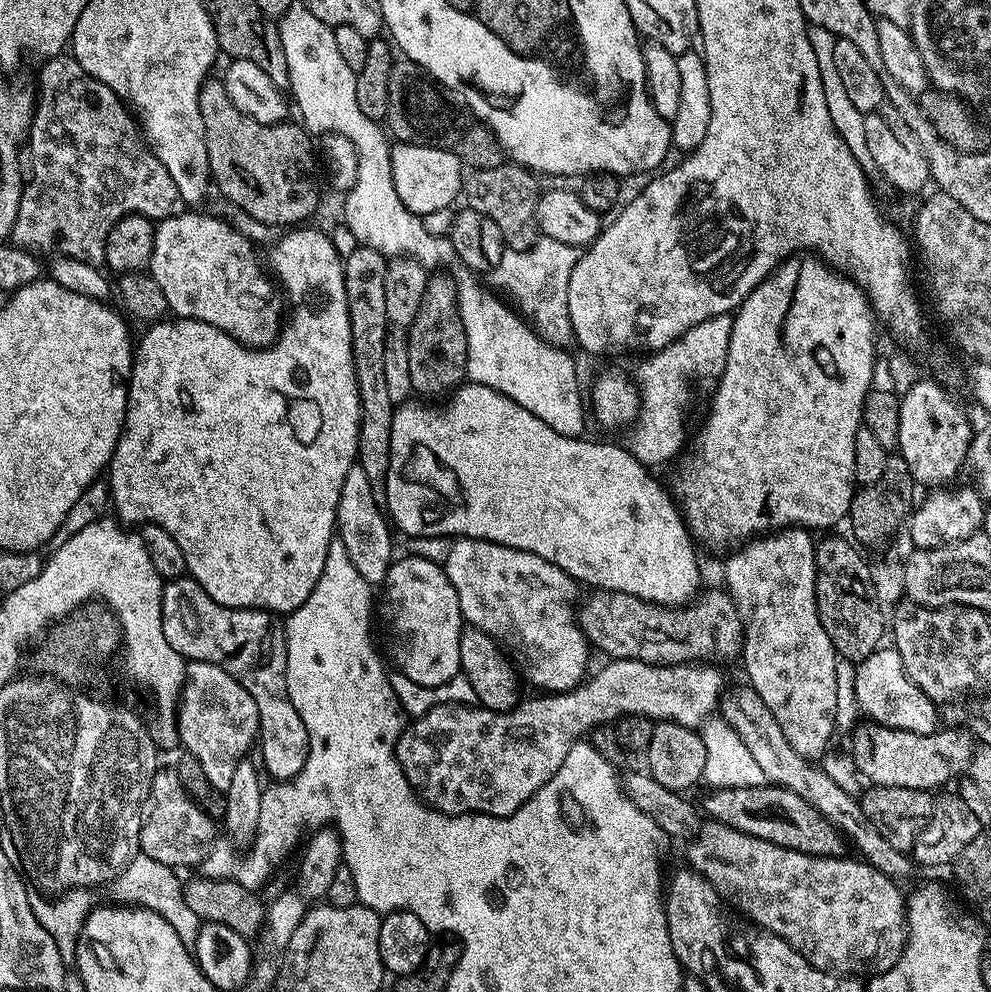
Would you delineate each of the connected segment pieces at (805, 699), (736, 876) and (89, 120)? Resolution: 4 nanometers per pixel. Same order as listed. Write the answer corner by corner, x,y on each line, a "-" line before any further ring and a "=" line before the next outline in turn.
781,528
729,551
728,561
724,564
723,587
733,600
739,621
743,624
742,659
744,672
748,675
747,683
762,698
770,713
774,714
790,746
807,761
816,762
829,751
832,732
837,731
838,653
819,620
816,594
812,588
808,588
808,580
812,580
812,568
816,565
817,541
812,540
812,536
813,533
807,528
=
717,822
705,823
692,843
696,848
687,845
687,867
699,876
712,876
716,891
731,907
733,904
737,908
735,911
741,917
750,921
756,916
751,923
757,928
772,932
787,943
796,940
796,944
800,944
801,954
818,970
831,973
838,966
853,968
858,974
879,974
890,971
903,954
904,942
908,939
905,893
900,893
901,885
891,876
882,874
862,859
815,856
813,860
808,860
804,853
793,849
780,852
782,846
774,842
751,837
=
71,54
48,58
39,68
40,92
38,88
34,96
30,131
32,177
27,177
20,193
18,218
10,237
15,247
80,259
80,252
96,252
96,244
104,244
108,236
104,228
112,228
123,216
135,214
159,222
185,211
184,199
174,186
174,178
170,178
170,170
158,162
133,113
110,86
86,74

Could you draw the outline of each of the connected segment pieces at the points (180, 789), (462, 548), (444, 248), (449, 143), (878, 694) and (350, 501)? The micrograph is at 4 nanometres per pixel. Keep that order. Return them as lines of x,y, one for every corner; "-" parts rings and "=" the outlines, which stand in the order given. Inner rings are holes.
161,767
152,775
152,785
148,791
146,801
146,815
140,825
140,852
143,855
154,858
154,862
162,862
166,866
177,870
183,870
193,864
199,866
208,856
208,851
218,839
218,824
203,807
196,805
188,797
188,792
184,789
184,784
180,781
180,776
172,768
=
463,538
452,540
452,549
446,553
442,567
450,578
450,586
454,586
458,594
460,615
471,627
481,628
486,635
491,636
508,653
519,675
525,681
528,679
536,690
548,694
568,692
585,679
589,671
590,645
577,624
574,605
578,600
578,584
569,572
563,572
554,566
554,562
546,562
546,558
538,558
538,554
533,552
502,546
489,540
=
294,2
278,20
280,31
278,37
285,51
286,65
289,71
289,86
291,103
300,111
299,119
309,133
344,135
354,144
357,151
357,180
346,192
344,200
344,224
350,235
356,239
357,245
378,250
386,258
408,257
417,260
427,270
448,270
451,264
457,263
456,251
447,235
439,236
427,228
421,217
411,213
402,204
398,193
394,190
394,177
391,174
391,152
393,145
390,136
377,121
366,118
356,101
356,73
346,66
340,57
338,45
334,42
333,25
322,22
322,18
310,14
302,2
=
400,58
390,70
390,106
387,107
385,121
387,131
397,141
455,149
470,125
470,113
456,91
438,82
414,61
=
881,646
865,660
855,665
854,694
856,707
869,721
894,730
910,730
914,734
930,736
937,731
938,705
911,680
902,666
902,658
895,646
-
888,647
888,648
887,648
=
359,466
352,467
346,474
346,482
342,482
342,494
338,498
336,532
342,534
346,554
350,554
350,562
354,562
358,574
362,574
362,578
366,578
373,586
383,585
384,575
388,572
390,560
383,556
388,528
390,529
390,524
381,505
374,502
374,493
370,490
366,470

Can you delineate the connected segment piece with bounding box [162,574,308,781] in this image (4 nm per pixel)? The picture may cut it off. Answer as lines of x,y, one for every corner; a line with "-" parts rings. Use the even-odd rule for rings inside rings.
185,574
169,579
164,585
162,594
162,634
166,634
166,642
185,661
201,660
210,662
226,674
230,674
254,698
254,706
258,706
258,749
263,771
272,775
273,781
294,779
306,766
308,757
308,735
302,718
298,718
298,710
294,710
294,702
288,697
286,686
286,642
284,630
273,613
258,608
227,608
210,598
206,590
202,590
200,581
193,580
191,575

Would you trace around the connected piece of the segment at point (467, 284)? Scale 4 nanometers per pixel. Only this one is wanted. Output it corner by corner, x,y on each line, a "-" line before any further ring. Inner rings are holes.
541,236
530,250
506,250
502,254
502,260
491,273
492,284
516,303
517,310
532,323
533,329
522,317
515,316
490,289
483,288
471,268
460,266
454,272
456,301
466,330
467,379
506,394
506,398
542,418
550,430
558,430
563,436
578,437
585,435
586,400
580,397
576,364
570,353
552,344
571,345
574,340
567,290
571,271
581,253
577,245
554,242
554,238
-
535,331
545,341
539,340

